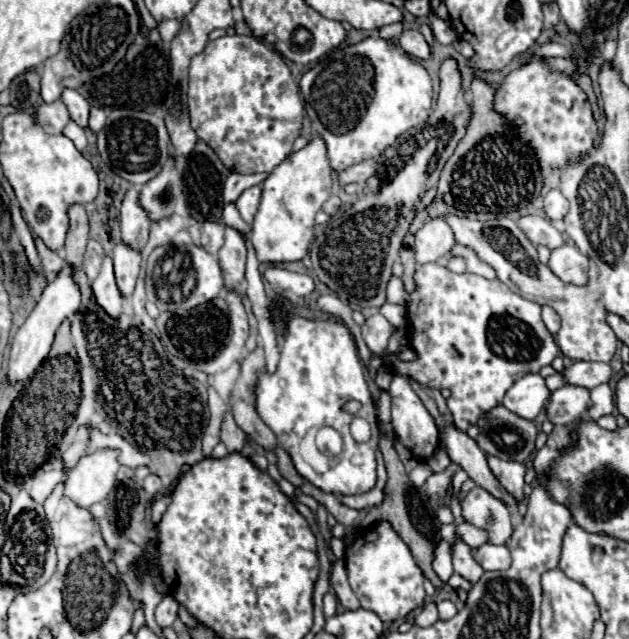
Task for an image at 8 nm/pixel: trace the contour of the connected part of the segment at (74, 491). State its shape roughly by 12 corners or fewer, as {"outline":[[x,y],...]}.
{"outline":[[116,450],[80,458],[64,476],[64,496],[90,508],[114,488]]}

